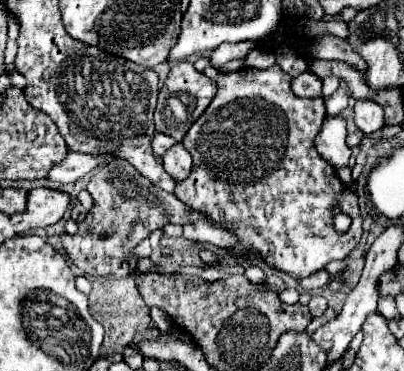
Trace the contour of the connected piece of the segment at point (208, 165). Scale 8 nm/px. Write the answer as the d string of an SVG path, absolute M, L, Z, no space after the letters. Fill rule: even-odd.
M272 65L264 71L244 67L232 73L220 73L214 67L206 67L204 75L216 81L218 91L182 141L192 155L194 169L186 181L176 185L174 193L178 199L190 205L190 209L202 211L214 221L238 229L240 247L230 249L230 255L240 255L242 251L258 253L268 265L286 271L296 279L322 269L328 261L344 259L362 237L362 217L356 193L342 185L336 169L326 163L314 147L314 139L326 119L324 99L296 97L292 91L292 77L282 73L278 65ZM334 203L340 203L342 211L352 219L352 225L346 233L338 233L332 225Z

